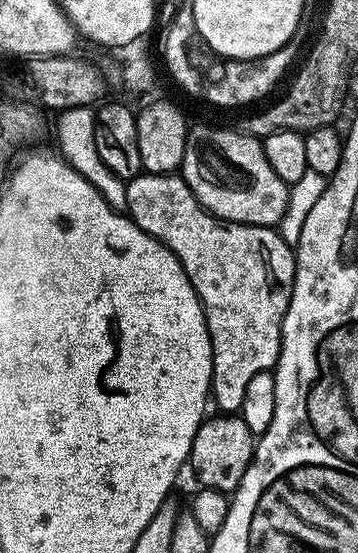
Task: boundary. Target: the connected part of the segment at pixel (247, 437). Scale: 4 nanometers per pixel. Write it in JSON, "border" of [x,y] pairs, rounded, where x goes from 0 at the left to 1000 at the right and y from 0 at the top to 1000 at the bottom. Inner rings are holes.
{"border":[[[668,750],[603,752],[575,752],[556,779],[545,779],[522,841],[531,850],[539,846],[553,879],[645,895],[668,881],[679,852],[690,852],[690,844],[707,835],[712,785],[696,778],[690,765]]]}

